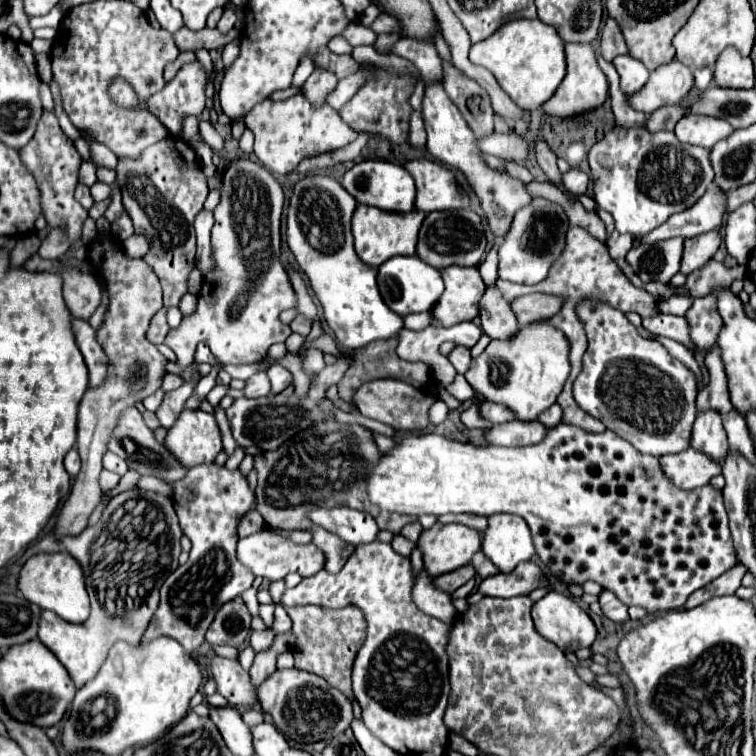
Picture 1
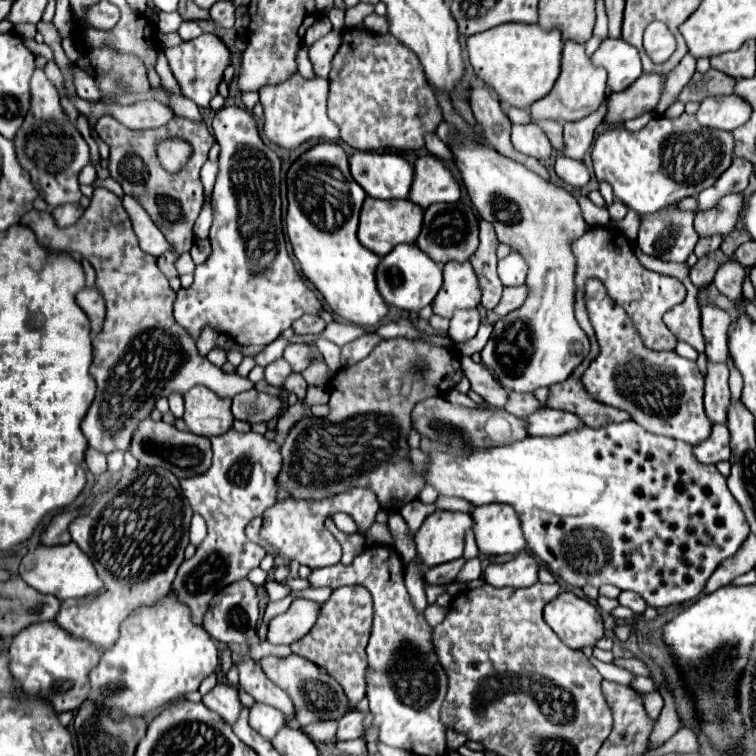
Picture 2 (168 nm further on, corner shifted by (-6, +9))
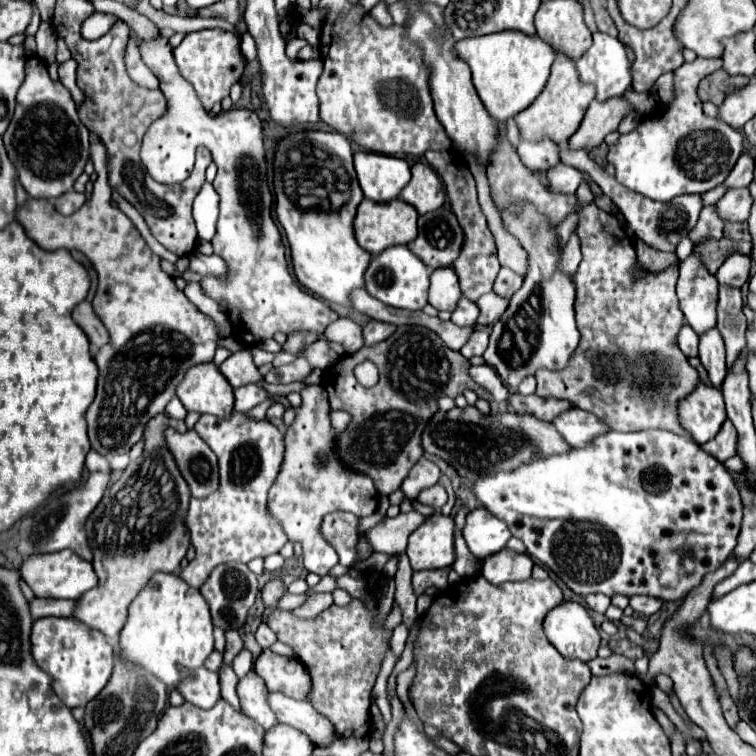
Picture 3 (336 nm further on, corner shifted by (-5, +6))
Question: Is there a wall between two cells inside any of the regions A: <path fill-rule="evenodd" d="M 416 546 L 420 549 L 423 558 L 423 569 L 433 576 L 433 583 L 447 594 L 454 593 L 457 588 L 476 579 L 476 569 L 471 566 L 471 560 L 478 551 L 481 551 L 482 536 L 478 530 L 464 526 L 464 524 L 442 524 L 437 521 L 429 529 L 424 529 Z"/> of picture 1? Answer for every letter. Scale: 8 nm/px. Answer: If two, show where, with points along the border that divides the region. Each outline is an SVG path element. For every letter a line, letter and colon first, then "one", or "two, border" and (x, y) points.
A: two, border (470, 563), (451, 571), (433, 578)

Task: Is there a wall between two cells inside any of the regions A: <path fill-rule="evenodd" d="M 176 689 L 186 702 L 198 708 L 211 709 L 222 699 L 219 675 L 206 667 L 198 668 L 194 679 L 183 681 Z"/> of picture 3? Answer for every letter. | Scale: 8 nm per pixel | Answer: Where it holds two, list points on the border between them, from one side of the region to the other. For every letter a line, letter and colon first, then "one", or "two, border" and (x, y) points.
A: one

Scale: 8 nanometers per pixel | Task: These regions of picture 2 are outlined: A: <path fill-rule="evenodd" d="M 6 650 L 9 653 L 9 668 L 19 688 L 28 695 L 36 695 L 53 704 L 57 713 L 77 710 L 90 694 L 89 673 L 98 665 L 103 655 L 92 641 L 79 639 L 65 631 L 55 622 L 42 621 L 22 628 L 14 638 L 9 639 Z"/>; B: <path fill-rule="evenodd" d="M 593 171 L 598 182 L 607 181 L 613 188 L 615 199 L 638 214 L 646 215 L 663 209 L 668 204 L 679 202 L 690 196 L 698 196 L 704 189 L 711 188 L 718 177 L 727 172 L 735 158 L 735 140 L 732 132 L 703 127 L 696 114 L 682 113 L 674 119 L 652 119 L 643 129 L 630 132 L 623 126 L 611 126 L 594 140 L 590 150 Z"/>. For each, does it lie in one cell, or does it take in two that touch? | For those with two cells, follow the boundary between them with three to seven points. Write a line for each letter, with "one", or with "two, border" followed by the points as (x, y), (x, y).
A: one
B: one

